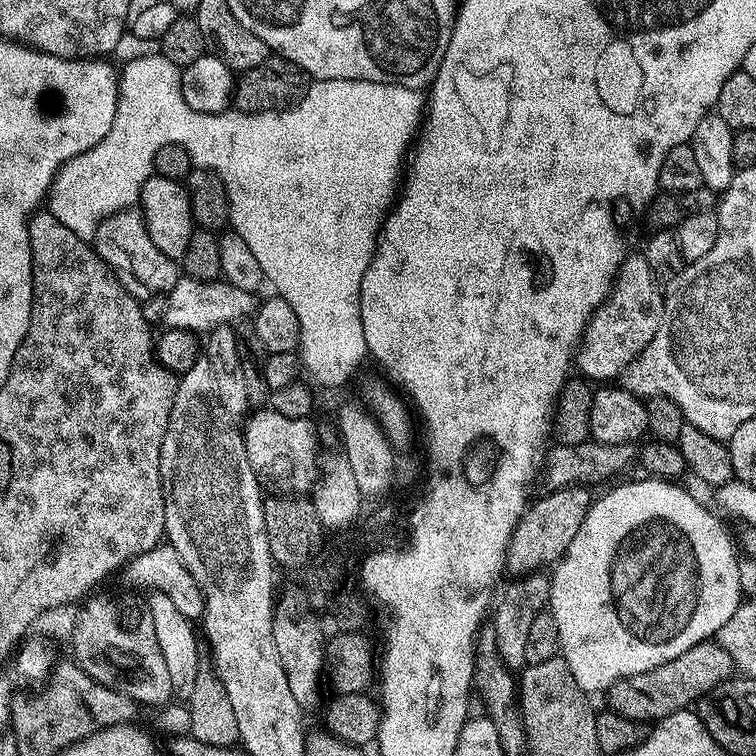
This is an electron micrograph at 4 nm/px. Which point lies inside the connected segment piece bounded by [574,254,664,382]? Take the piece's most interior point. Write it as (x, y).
(626, 322)

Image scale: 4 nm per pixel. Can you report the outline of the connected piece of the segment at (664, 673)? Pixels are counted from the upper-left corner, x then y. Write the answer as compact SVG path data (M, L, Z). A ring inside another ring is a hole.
M715 639L703 640L698 646L690 646L686 654L654 666L642 674L628 676L612 685L606 693L611 711L635 720L659 722L670 714L691 709L696 701L701 700L710 690L733 679L734 665L730 654Z

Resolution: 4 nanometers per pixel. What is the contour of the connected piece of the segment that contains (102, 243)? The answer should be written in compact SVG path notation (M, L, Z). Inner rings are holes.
M140 210L117 212L104 221L96 231L94 247L108 269L119 278L120 285L139 301L149 300L152 295L165 295L182 279L181 265L154 246Z

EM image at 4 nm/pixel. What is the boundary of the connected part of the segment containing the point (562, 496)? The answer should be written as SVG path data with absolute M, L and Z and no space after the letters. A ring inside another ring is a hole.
M584 486L558 488L549 491L549 496L542 497L537 504L536 501L529 503L508 547L507 571L512 574L527 574L547 569L563 558L570 542L574 542L574 534L578 534L578 526L586 522L586 514L594 499L593 493L588 492L591 491Z

